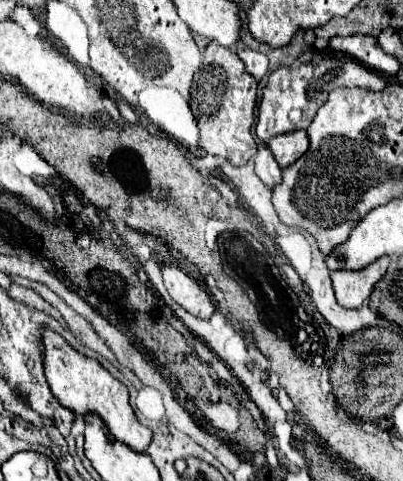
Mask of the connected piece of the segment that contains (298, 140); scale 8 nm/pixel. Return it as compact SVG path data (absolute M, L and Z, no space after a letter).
M298 130L298 132L288 132L286 136L274 136L268 142L268 148L274 160L280 164L280 168L286 168L294 164L308 150L308 134L306 130Z

